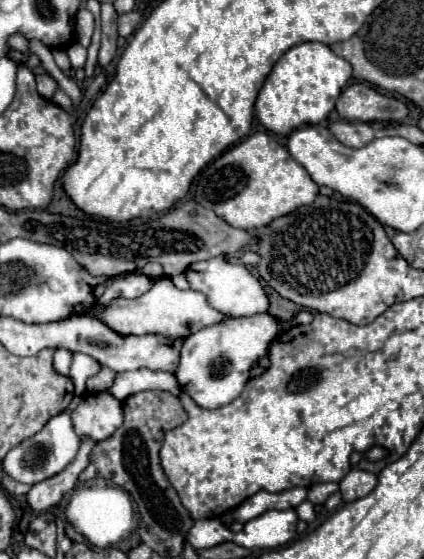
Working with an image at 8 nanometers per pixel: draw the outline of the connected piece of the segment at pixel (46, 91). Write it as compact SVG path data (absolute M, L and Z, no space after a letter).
M45 72L43 74L37 74L37 90L39 90L39 94L43 98L51 100L53 94L55 94L55 90L57 90L57 82L49 74L45 74Z

